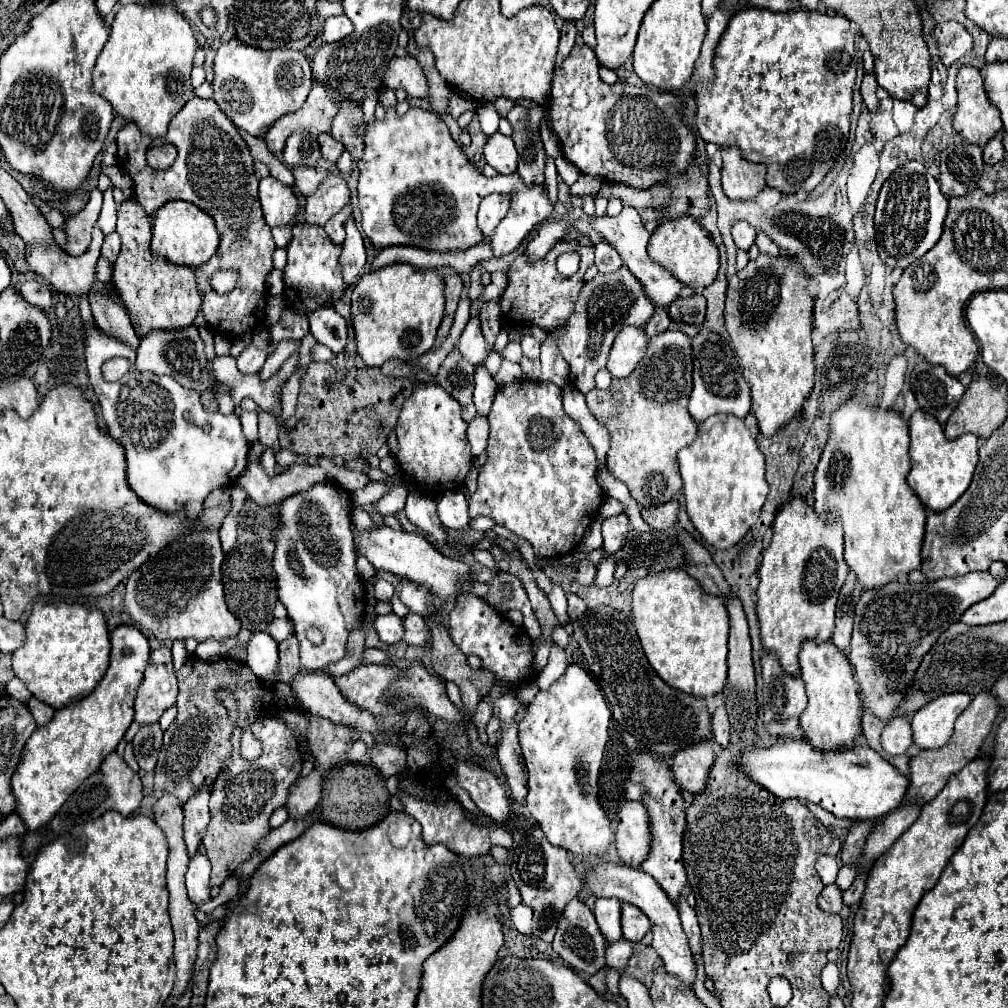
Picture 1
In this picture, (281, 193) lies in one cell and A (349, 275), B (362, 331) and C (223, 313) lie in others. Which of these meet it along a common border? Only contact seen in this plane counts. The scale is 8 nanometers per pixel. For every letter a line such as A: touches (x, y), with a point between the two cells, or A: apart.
A: apart
B: apart
C: touches (260, 206)

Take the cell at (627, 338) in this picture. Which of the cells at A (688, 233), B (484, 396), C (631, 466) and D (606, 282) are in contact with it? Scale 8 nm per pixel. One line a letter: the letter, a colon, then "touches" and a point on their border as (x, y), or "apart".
A: apart
B: apart
C: touches (637, 364)
D: touches (617, 335)

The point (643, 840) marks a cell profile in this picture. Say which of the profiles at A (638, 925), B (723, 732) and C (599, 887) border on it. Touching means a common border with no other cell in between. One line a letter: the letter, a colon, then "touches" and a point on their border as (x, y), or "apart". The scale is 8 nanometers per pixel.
A: apart
B: apart
C: touches (629, 865)

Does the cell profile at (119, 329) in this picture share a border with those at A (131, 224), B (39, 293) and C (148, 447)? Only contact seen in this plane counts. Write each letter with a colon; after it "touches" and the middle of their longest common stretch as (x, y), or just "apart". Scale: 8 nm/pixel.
A: touches (132, 321)
B: apart
C: touches (115, 335)

